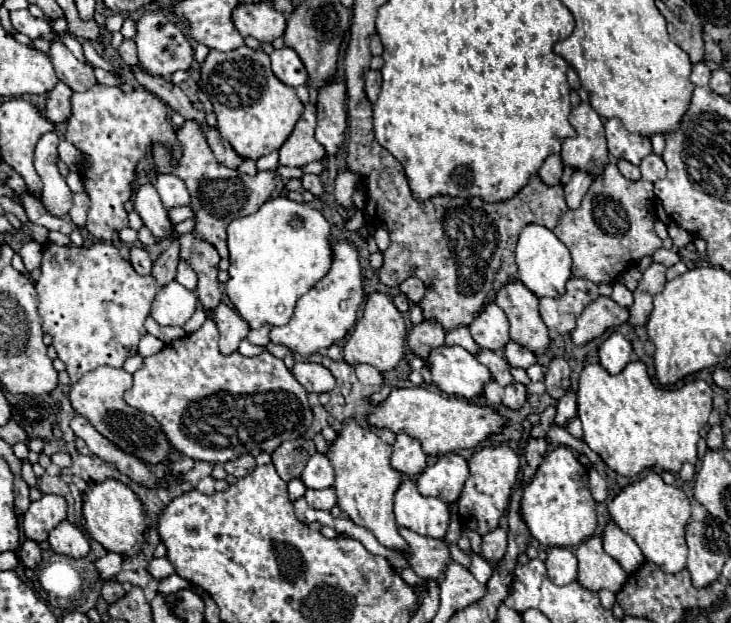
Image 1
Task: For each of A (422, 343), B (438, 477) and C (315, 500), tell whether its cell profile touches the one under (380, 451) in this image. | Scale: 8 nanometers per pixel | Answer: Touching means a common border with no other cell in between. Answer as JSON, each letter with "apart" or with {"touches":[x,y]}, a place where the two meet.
{"A":"apart","B":"apart","C":{"touches":[335,495]}}

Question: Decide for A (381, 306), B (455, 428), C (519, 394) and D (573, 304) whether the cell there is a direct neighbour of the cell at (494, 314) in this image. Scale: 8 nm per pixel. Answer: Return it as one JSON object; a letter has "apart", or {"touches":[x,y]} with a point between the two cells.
{"A":"apart","B":"apart","C":"apart","D":"apart"}

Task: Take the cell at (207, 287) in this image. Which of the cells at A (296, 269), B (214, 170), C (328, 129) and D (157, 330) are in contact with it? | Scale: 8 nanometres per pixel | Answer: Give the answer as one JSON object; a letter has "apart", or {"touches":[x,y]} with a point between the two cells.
{"A":{"touches":[223,292]},"B":{"touches":[207,242]},"C":"apart","D":"apart"}

